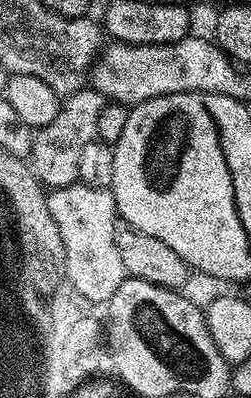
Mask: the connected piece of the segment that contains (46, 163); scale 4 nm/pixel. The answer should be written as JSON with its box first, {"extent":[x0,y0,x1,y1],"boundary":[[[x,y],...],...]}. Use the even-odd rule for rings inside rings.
{"extent":[30,85,105,188],"boundary":[[[85,85],[61,102],[58,117],[54,117],[50,125],[39,128],[33,134],[30,166],[45,188],[69,187],[79,180],[78,156],[84,146],[90,145],[90,141],[96,138],[98,116],[102,114],[105,102],[104,95],[98,93],[95,87]]]}

